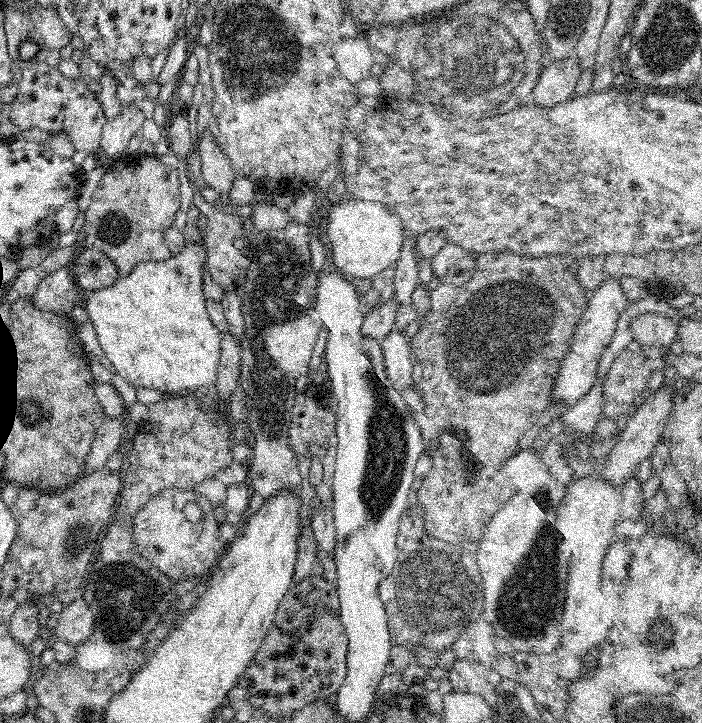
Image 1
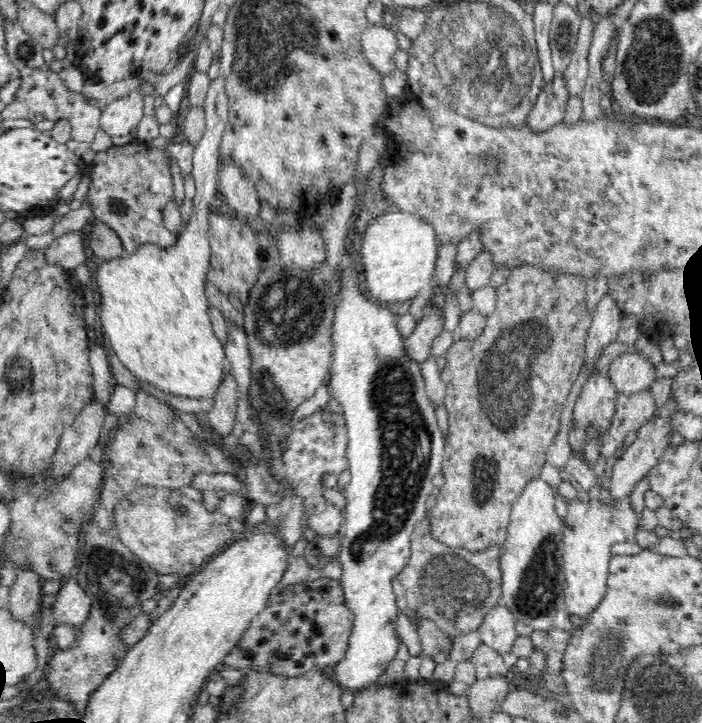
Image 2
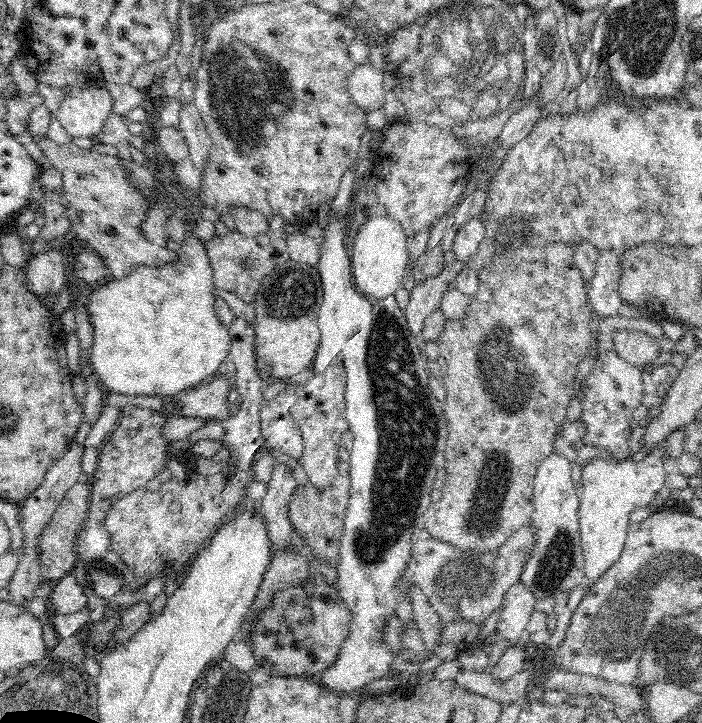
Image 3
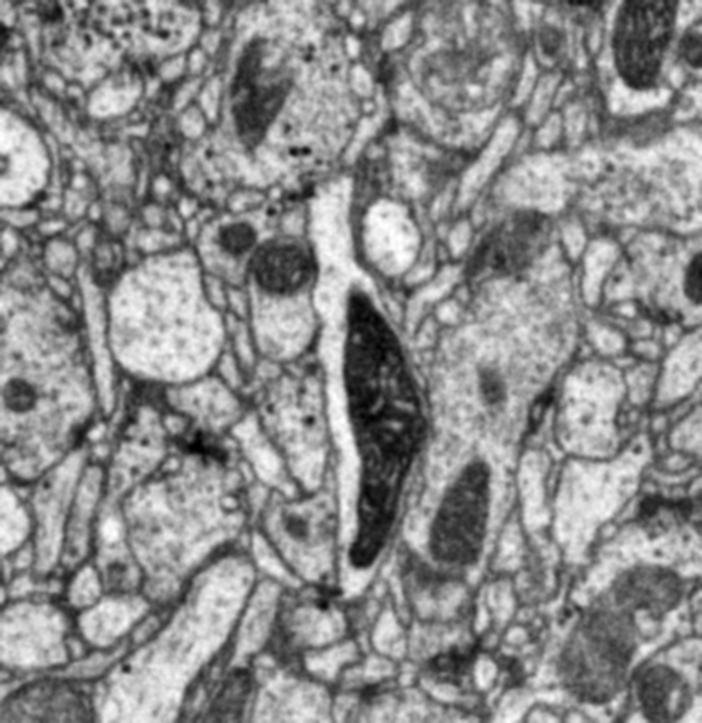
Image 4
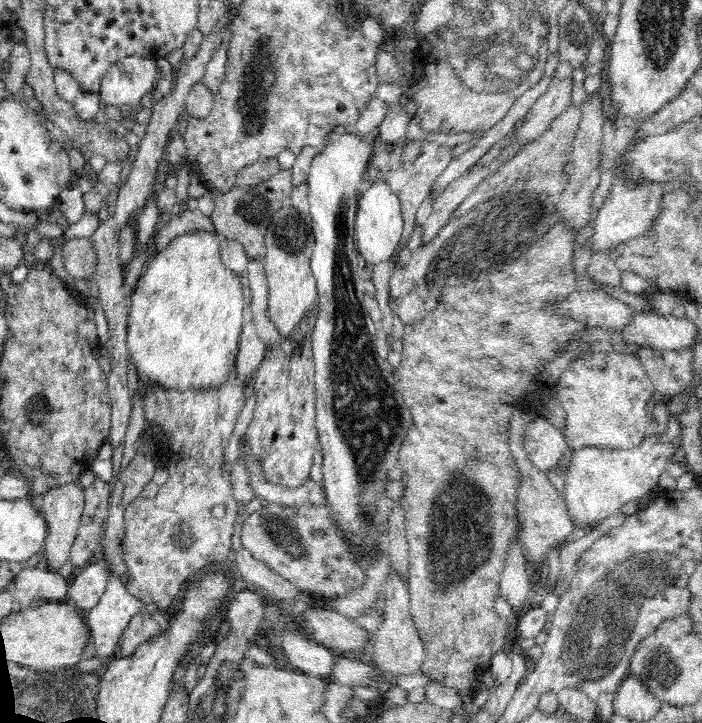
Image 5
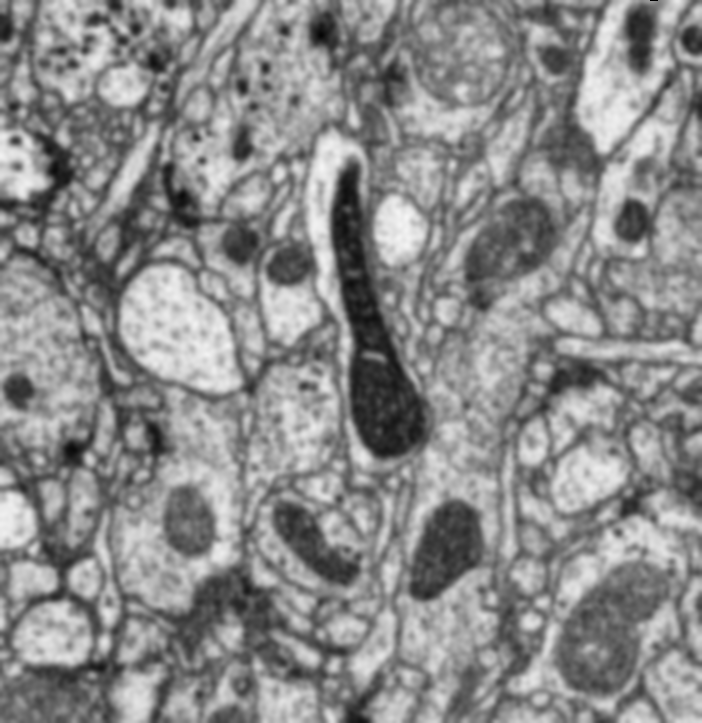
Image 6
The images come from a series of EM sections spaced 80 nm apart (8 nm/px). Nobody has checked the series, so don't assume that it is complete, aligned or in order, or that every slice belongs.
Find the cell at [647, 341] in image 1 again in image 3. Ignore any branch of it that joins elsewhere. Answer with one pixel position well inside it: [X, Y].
[638, 349]

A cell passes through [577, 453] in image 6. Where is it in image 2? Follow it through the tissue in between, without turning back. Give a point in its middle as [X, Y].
[594, 523]

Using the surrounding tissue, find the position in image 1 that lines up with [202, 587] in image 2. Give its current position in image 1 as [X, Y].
[213, 601]

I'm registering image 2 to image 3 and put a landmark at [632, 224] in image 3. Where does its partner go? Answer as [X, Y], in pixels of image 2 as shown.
[641, 238]

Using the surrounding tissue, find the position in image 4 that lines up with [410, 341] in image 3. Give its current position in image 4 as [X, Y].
[400, 351]

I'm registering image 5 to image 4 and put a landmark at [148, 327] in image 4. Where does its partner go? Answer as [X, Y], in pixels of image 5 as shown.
[166, 321]

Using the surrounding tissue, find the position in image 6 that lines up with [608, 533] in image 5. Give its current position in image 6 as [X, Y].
[595, 544]

